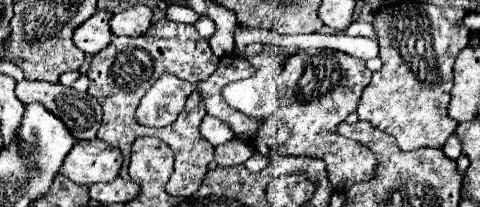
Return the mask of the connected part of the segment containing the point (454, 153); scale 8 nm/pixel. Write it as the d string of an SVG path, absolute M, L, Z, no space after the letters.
M451 134L445 142L445 146L443 146L442 150L449 156L449 158L457 160L459 154L463 152L463 148L461 148L461 138L459 138L457 134Z

